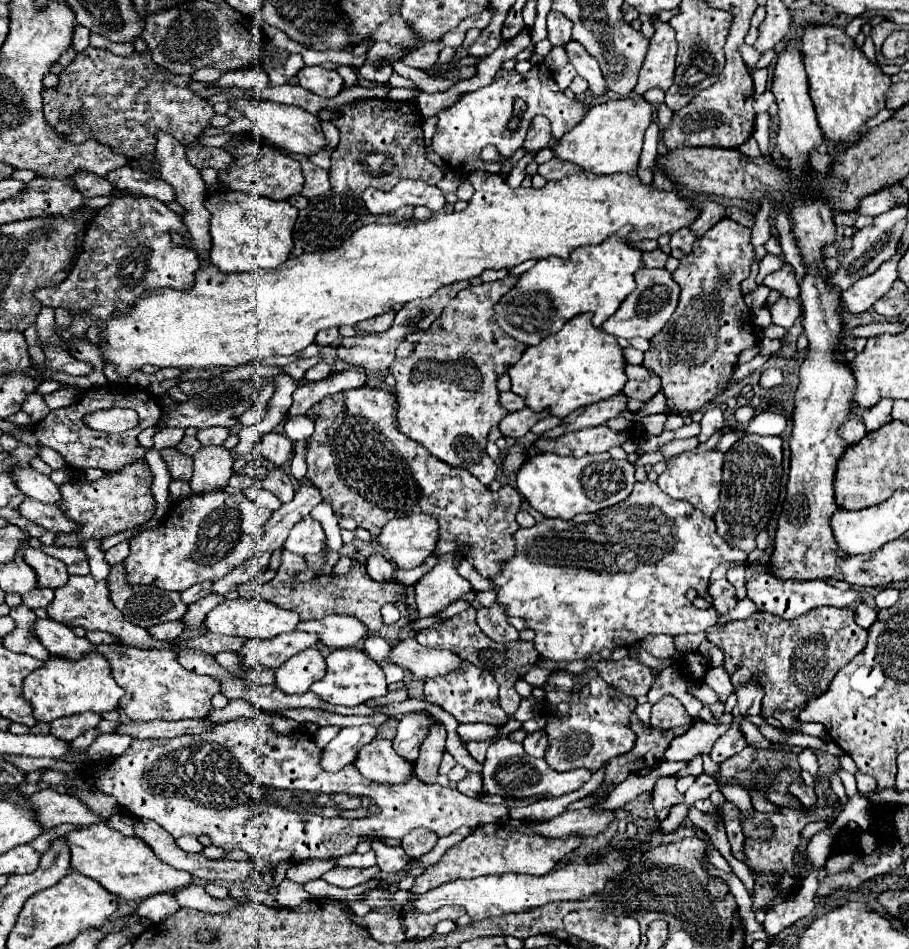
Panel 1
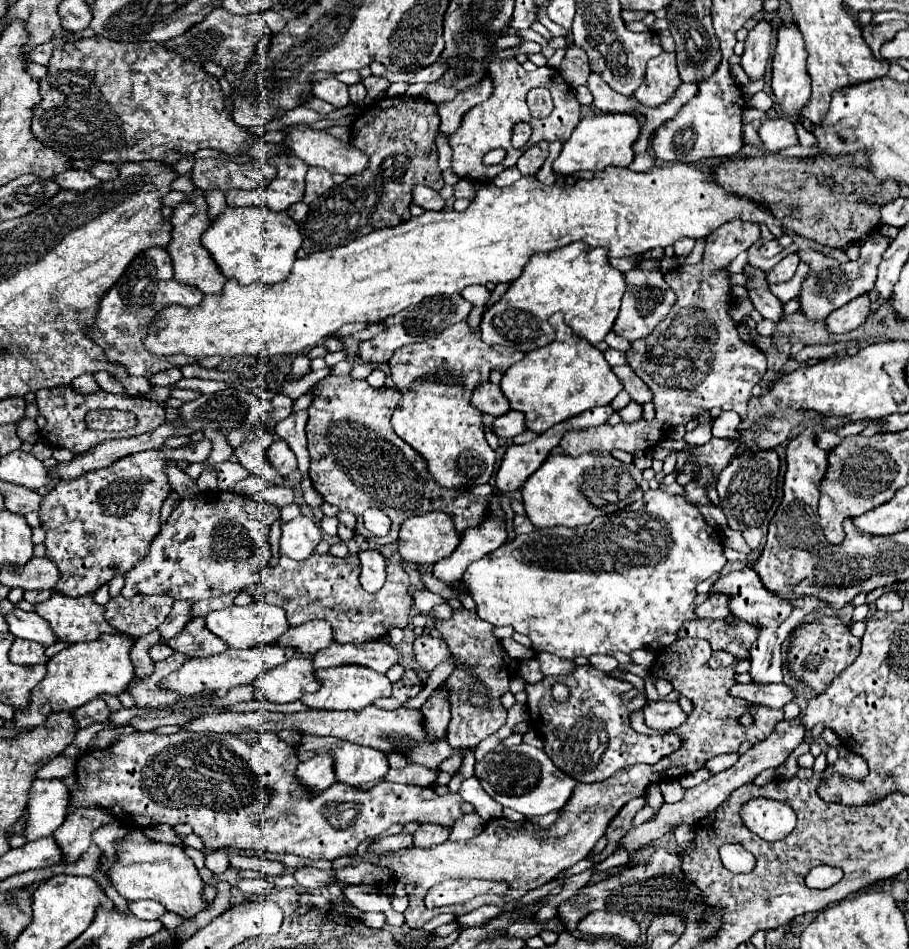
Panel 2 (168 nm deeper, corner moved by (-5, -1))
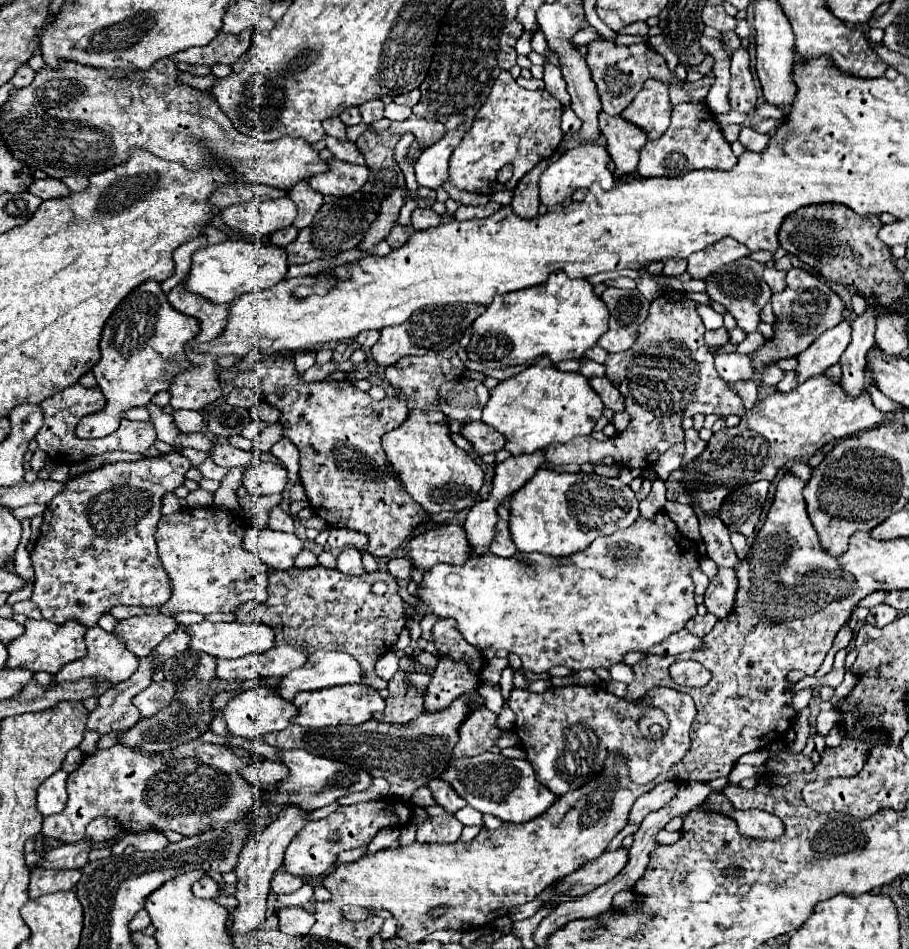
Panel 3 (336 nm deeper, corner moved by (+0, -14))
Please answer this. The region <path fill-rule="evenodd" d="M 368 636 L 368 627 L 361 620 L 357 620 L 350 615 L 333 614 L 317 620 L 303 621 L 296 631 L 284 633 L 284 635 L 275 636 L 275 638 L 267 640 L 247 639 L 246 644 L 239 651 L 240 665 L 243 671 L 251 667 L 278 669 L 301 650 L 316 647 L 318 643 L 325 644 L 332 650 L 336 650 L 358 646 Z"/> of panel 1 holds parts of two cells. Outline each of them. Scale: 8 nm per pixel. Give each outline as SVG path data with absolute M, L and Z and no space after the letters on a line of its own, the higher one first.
M333 614L317 620L303 621L297 630L318 634L320 643L332 650L358 646L369 636L366 624L350 615Z
M297 629L267 640L247 639L239 651L240 665L243 671L251 667L278 669L301 650L316 647L318 643L318 634Z

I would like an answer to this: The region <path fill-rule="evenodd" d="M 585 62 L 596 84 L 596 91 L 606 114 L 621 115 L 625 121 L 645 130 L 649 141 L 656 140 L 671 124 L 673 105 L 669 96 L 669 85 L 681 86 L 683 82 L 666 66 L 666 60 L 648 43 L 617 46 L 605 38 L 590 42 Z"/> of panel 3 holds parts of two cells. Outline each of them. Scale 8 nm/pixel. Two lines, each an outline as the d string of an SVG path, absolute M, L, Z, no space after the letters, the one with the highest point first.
M596 38L590 42L585 55L585 62L591 72L592 80L596 84L596 91L602 103L602 111L606 114L621 115L621 112L634 100L636 93L650 78L661 80L666 85L681 86L683 82L666 66L666 60L648 43L631 44L630 46L617 46L605 38Z
M650 78L644 81L632 103L621 112L622 118L639 129L645 130L649 141L656 140L671 124L673 105L669 96L669 85Z

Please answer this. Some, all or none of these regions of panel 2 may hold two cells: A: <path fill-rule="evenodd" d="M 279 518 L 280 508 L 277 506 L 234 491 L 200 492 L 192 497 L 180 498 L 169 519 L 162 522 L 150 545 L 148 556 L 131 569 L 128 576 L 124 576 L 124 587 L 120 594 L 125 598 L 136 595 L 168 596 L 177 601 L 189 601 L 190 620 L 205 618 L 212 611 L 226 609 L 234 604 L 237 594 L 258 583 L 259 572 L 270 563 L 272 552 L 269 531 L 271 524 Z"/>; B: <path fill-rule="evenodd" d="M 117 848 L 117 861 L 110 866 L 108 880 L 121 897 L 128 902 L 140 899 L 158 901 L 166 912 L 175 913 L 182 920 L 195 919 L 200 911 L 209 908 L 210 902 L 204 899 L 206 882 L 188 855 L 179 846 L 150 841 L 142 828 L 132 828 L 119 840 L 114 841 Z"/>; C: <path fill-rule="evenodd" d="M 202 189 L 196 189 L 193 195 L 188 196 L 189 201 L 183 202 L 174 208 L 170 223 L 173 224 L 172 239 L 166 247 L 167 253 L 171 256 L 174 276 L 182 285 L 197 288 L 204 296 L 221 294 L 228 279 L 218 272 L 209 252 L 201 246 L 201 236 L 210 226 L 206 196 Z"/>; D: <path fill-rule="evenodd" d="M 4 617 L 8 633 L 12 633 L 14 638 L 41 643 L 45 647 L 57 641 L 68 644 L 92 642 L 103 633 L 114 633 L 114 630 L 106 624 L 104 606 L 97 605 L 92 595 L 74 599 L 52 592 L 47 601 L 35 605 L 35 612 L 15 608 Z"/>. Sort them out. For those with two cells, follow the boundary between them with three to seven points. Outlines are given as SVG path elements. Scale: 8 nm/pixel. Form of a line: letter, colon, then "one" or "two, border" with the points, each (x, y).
A: two, border (236, 594), (232, 592), (209, 599), (201, 599), (191, 604)
B: one
C: one
D: two, border (35, 612), (48, 624), (57, 640)

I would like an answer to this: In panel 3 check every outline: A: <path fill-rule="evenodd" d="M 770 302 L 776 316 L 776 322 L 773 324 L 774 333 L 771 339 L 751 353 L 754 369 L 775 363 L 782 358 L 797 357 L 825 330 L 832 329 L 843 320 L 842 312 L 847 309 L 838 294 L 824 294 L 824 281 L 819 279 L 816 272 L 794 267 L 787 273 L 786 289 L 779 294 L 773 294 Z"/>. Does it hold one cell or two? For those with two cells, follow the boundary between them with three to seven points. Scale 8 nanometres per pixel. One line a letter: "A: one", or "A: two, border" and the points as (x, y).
A: one

